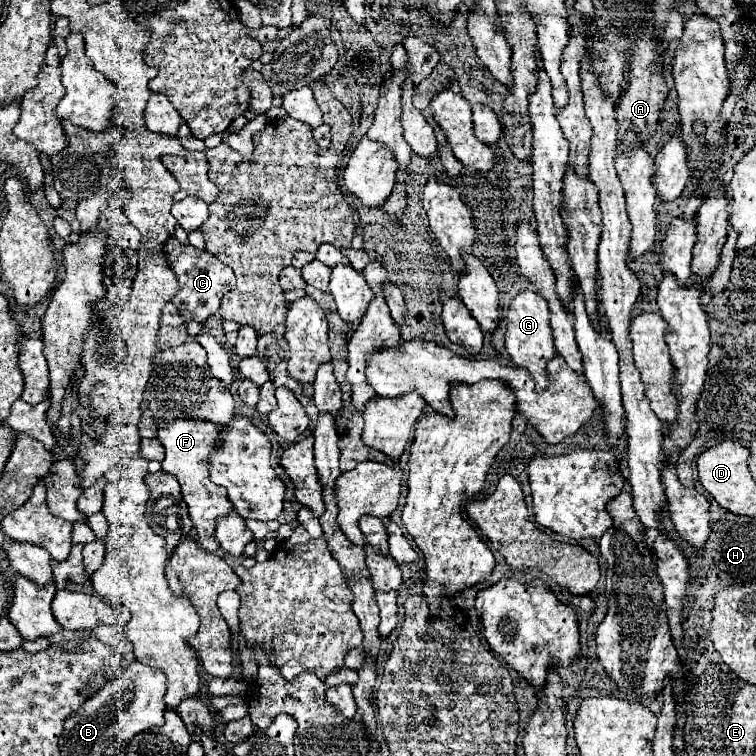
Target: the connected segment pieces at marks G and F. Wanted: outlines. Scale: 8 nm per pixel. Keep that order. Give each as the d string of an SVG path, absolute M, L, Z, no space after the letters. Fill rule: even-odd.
M531 290L519 292L509 304L505 320L507 320L505 348L507 348L509 358L531 374L531 378L535 380L535 390L545 390L549 386L545 366L547 366L547 360L551 360L555 356L555 344L553 344L553 336L551 336L551 328L549 328L547 300Z
M157 420L157 440L165 448L165 460L161 462L161 470L171 474L181 484L181 496L187 502L189 516L197 530L197 542L207 552L217 552L219 542L215 540L215 526L219 516L227 516L233 510L233 504L227 500L225 488L211 482L207 472L207 460L211 448L215 448L215 436L223 432L219 424L207 424L207 420Z

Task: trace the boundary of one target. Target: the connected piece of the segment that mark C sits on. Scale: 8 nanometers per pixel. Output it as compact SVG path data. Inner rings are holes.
M169 238L165 242L165 254L167 254L167 262L173 268L181 288L175 294L175 298L171 300L181 316L189 322L205 322L209 316L217 314L219 306L221 306L221 298L231 292L235 288L235 274L231 272L229 266L225 266L219 258L215 258L213 254L209 254L207 250L197 250L193 246L183 246L177 238Z

